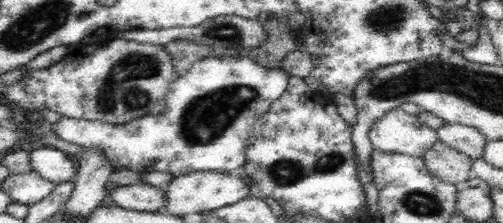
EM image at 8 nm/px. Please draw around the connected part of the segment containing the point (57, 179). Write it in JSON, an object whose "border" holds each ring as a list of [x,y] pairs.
{"border":[[[39,147],[29,153],[35,172],[45,180],[58,185],[73,180],[76,175],[76,162],[70,160],[66,152],[55,148]]]}

